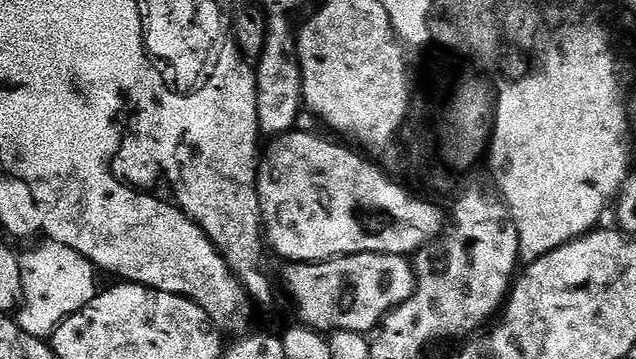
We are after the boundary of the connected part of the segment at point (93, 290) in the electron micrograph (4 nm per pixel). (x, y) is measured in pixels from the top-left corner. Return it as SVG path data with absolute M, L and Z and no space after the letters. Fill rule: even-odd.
M44 240L39 244L20 254L24 301L17 322L27 333L47 339L63 320L86 308L94 300L99 286L95 277L96 268L81 253L53 240Z

